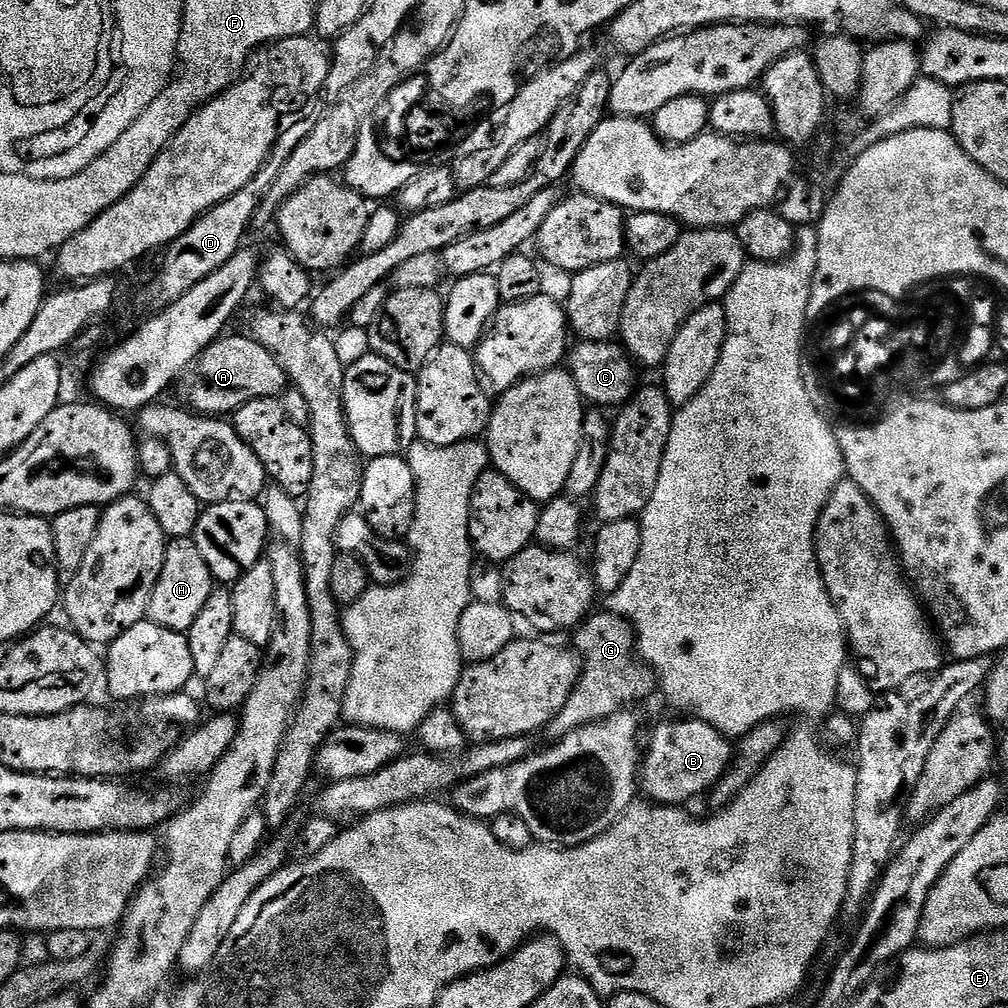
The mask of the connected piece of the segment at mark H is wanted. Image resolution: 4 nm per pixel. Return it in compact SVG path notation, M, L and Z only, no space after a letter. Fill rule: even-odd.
M192 536L169 539L162 562L162 574L158 574L154 594L150 594L147 619L153 620L163 628L187 633L188 628L194 626L194 618L198 618L202 606L206 606L206 598L210 598L213 587L210 566L206 566L206 558L202 558L195 539Z

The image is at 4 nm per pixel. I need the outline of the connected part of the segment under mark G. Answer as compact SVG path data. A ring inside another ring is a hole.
M607 610L597 611L575 629L575 651L582 661L580 681L562 706L562 710L548 725L547 735L559 738L578 730L587 724L597 724L599 720L610 718L610 714L640 706L643 700L658 692L658 677L638 655L636 629L624 616Z

